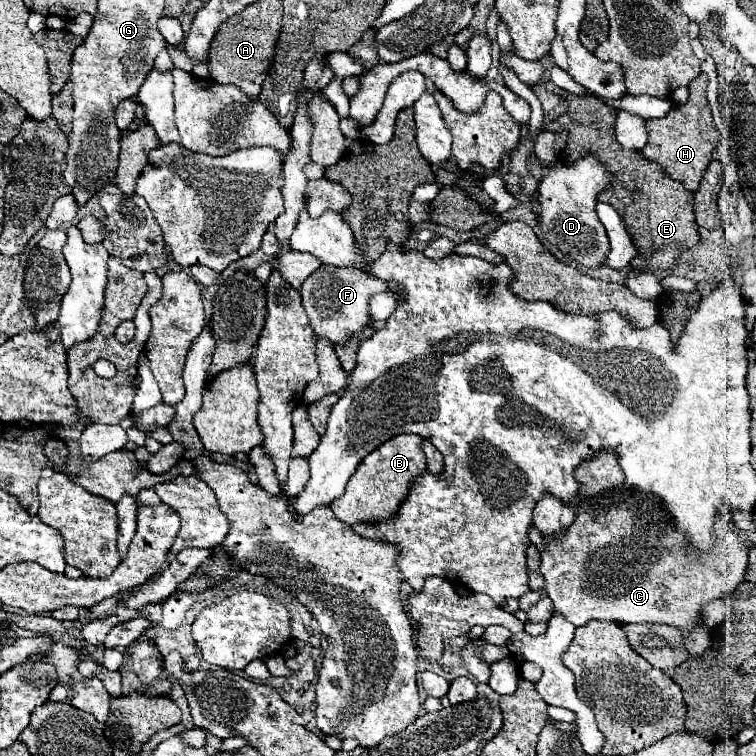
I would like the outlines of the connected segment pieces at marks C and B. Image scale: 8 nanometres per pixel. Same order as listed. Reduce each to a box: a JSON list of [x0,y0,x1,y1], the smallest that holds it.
[[539,492,747,666],[331,434,427,526]]

